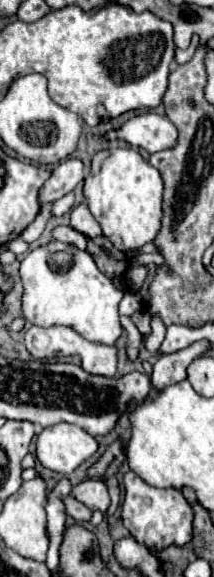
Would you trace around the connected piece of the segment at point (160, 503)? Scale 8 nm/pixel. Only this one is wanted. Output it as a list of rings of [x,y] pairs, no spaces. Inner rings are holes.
[[[133,471],[125,473],[123,483],[125,483],[125,501],[121,507],[121,519],[125,529],[133,535],[137,543],[155,551],[163,551],[171,545],[181,547],[193,539],[193,509],[185,501],[181,491],[151,487]]]

